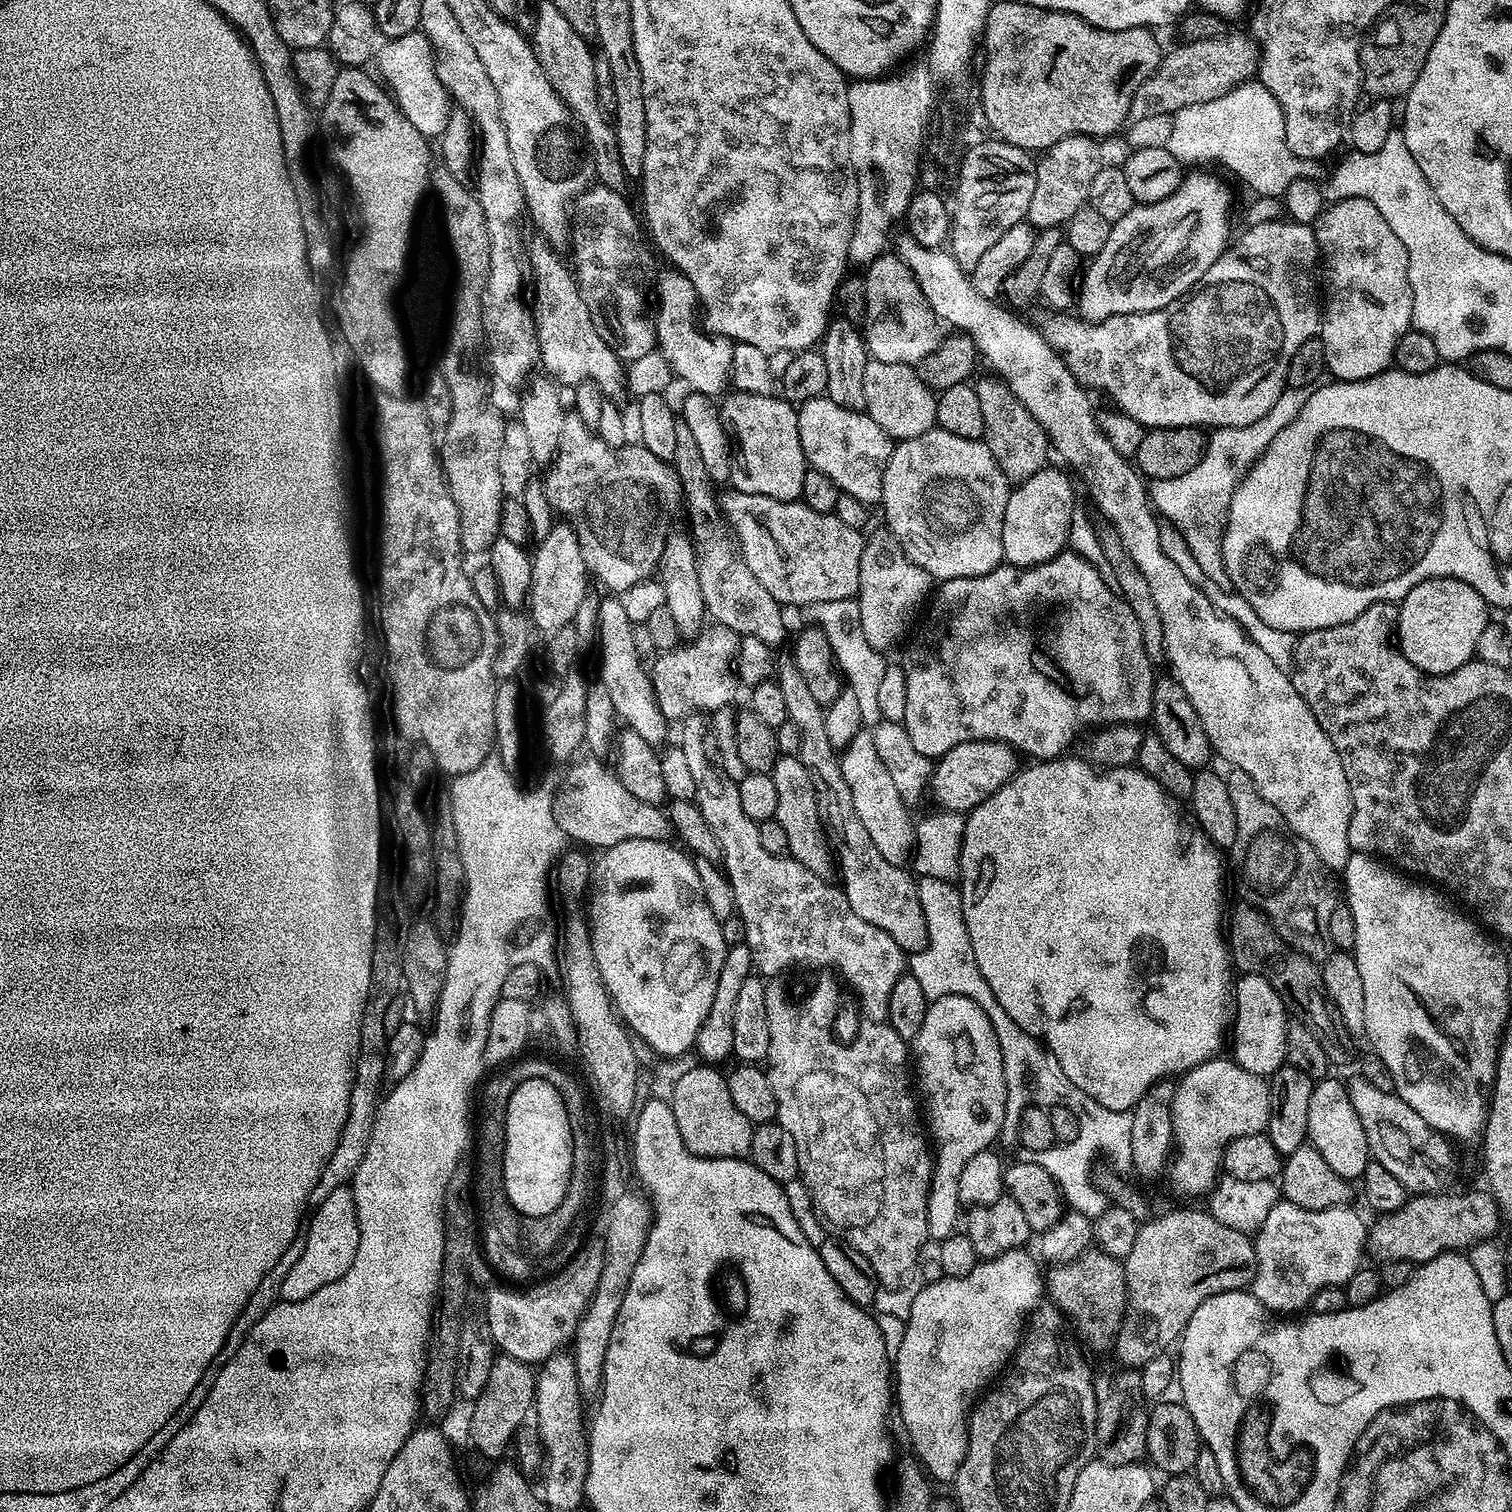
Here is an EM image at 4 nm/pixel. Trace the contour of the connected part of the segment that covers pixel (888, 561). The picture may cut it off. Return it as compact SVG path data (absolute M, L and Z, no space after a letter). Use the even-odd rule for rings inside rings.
M881 530L881 532L874 533L873 536L869 535L865 539L864 549L862 550L860 590L858 593L858 601L860 600L860 624L858 623L858 632L864 643L877 650L885 650L884 648L890 647L903 634L904 627L908 624L908 619L916 612L916 607L920 603L923 605L929 599L933 588L934 581L931 574L926 570L922 570L922 566L910 562L910 558L902 550L900 543L892 537L891 532Z

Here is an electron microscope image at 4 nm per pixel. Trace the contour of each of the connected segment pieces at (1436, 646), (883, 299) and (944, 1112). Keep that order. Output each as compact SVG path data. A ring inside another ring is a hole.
M1435 576L1418 582L1398 607L1398 647L1407 660L1429 676L1444 676L1473 659L1478 638L1490 622L1490 606L1482 594L1453 576Z
M895 254L879 256L863 273L866 286L866 314L862 325L869 357L876 364L915 366L926 354L938 350L942 339L941 321L928 308L918 282Z
M968 996L935 997L926 1010L922 1030L918 1030L910 1048L914 1053L915 1071L916 1068L920 1071L920 1088L924 1091L922 1112L926 1117L926 1128L935 1144L926 1222L929 1237L939 1242L957 1231L956 1219L962 1211L958 1198L958 1174L962 1174L966 1162L970 1162L974 1154L987 1152L993 1147L996 1135L1001 1134L1004 1127L1007 1086L1002 1070L1002 1050L998 1046L998 1034L994 1034L994 1026L990 1026L990 1018L986 1018L982 1006Z

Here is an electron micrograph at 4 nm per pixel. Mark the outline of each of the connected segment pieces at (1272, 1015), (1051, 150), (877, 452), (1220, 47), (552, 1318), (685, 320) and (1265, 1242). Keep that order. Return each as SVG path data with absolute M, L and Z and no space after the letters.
M1258 974L1241 975L1234 984L1234 1019L1230 1024L1231 1059L1236 1061L1242 1070L1250 1070L1250 1074L1258 1074L1271 1078L1288 1058L1286 1054L1286 1030L1290 1017L1284 1007L1282 998Z
M1067 136L1044 149L1036 160L1034 198L1030 198L1030 210L1026 217L1033 228L1043 230L1067 225L1068 220L1088 204L1090 182L1094 182L1102 166L1100 148L1096 144L1099 143L1091 136Z
M827 396L806 401L799 407L797 416L799 441L809 467L826 474L839 486L841 493L848 494L867 506L875 505L880 498L880 480L894 447L888 431L874 422L874 418L865 411L850 411L838 406Z
M1228 30L1218 38L1206 38L1206 42L1181 43L1180 48L1174 49L1169 56L1167 53L1154 70L1154 74L1150 74L1150 78L1146 78L1142 86L1138 86L1138 97L1168 96L1168 104L1160 104L1158 111L1171 116L1173 112L1186 106L1194 106L1198 102L1214 102L1214 98L1222 98L1222 94L1234 90L1236 85L1249 83L1260 71L1261 47L1247 31L1244 32Z
M596 1268L596 1280L588 1280L588 1284L584 1284L584 1280L580 1280L580 1284L568 1284L568 1280L557 1280L552 1274L547 1277L545 1284L537 1283L532 1286L537 1288L529 1292L494 1289L486 1301L486 1311L495 1347L503 1355L513 1356L529 1366L540 1366L545 1360L567 1349L601 1279L602 1268Z
M668 270L657 282L656 292L660 295L660 309L654 312L658 351L668 359L673 373L689 384L687 387L691 391L700 392L703 396L719 397L732 379L733 341L726 336L709 334L701 327L698 323L696 291L681 272Z
M1281 1199L1274 1206L1274 1210L1270 1210L1266 1222L1262 1222L1259 1232L1254 1236L1256 1276L1250 1285L1252 1295L1258 1298L1258 1302L1262 1302L1264 1308L1273 1314L1300 1311L1303 1313L1311 1305L1318 1290L1338 1288L1347 1284L1348 1279L1362 1267L1360 1255L1365 1255L1368 1239L1366 1220L1364 1224L1363 1218L1354 1209L1355 1207L1345 1206L1330 1210L1306 1210Z

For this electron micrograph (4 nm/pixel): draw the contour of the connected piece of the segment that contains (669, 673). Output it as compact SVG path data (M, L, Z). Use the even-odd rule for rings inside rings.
M712 622L699 636L687 643L690 645L685 649L683 646L677 646L671 652L661 652L657 655L656 661L650 666L652 689L662 714L669 722L679 721L682 714L691 710L711 713L714 708L712 691L720 692L723 688L737 687L734 665L736 651L740 648L740 638L740 633L730 630L730 626Z

